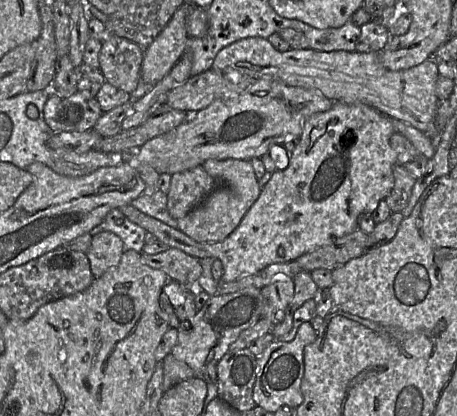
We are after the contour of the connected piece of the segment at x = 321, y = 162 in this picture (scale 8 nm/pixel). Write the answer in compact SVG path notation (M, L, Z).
M334 102L328 111L313 114L304 122L302 134L297 139L288 166L272 173L270 180L261 189L258 199L237 228L220 242L197 242L178 229L140 212L130 204L120 207L119 210L131 222L152 233L171 248L180 249L198 259L220 260L223 264L223 274L219 282L233 282L241 277L255 274L271 264L294 261L303 254L358 229L359 218L364 214L372 214L394 186L393 167L398 164L398 154L391 147L390 138L395 132L390 117L365 104Z

